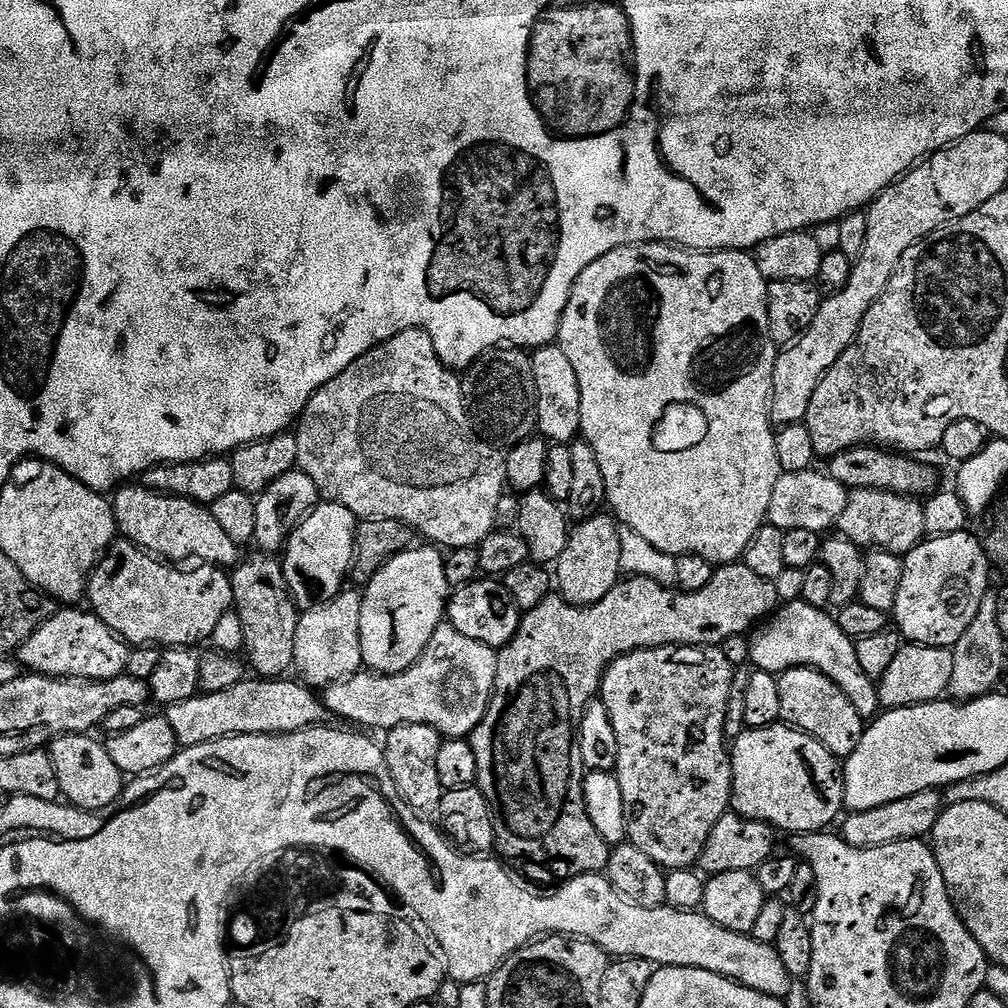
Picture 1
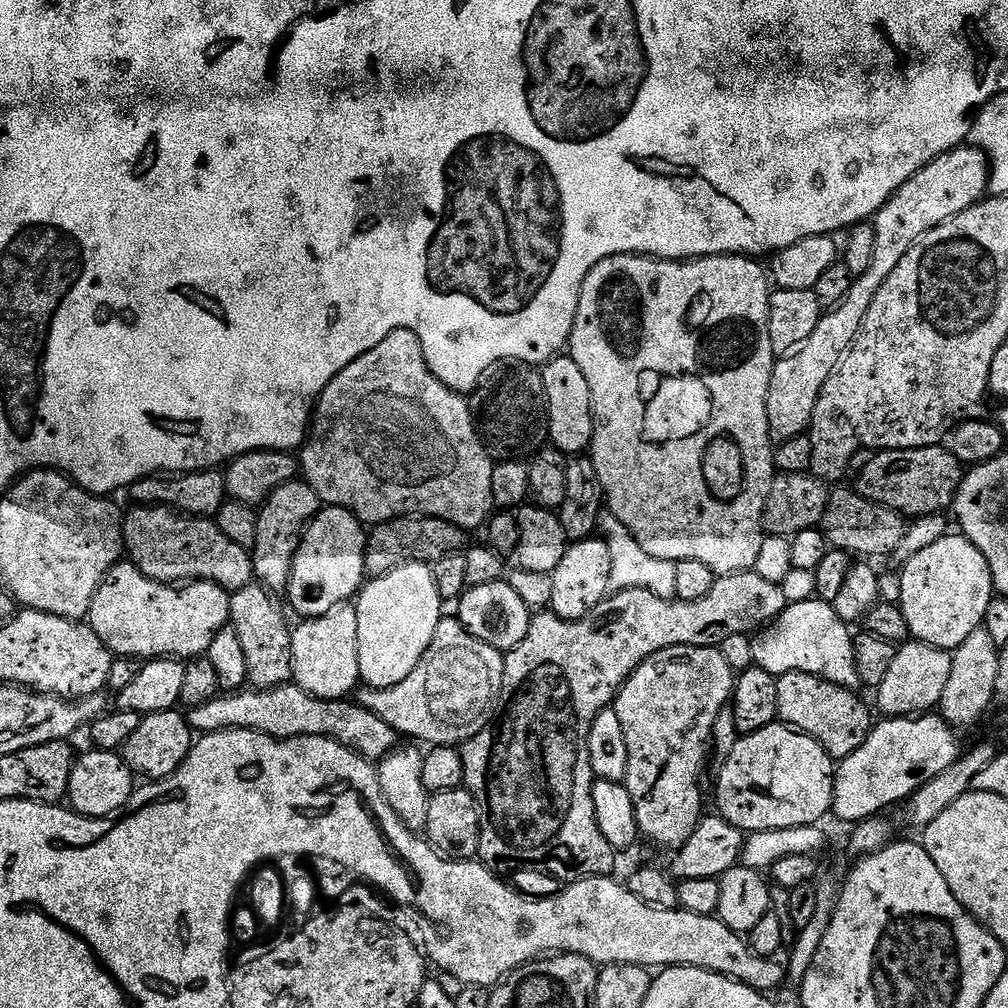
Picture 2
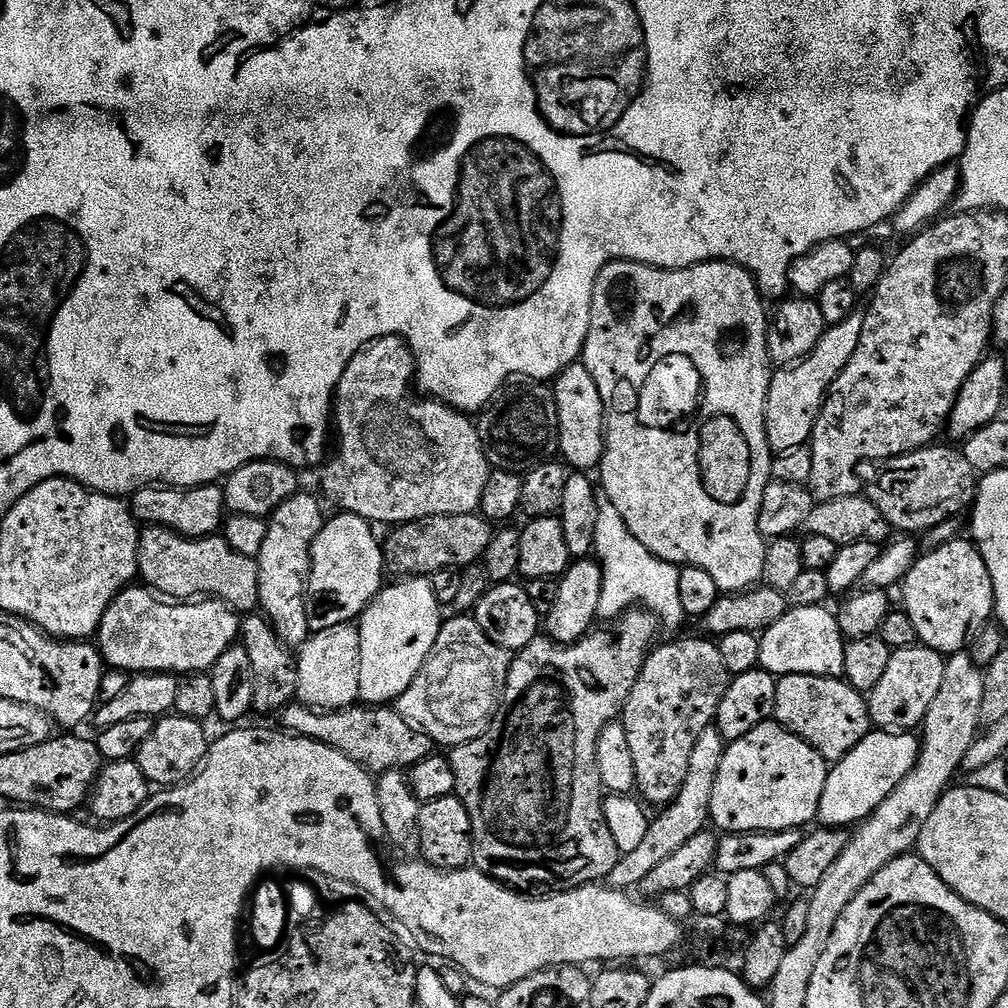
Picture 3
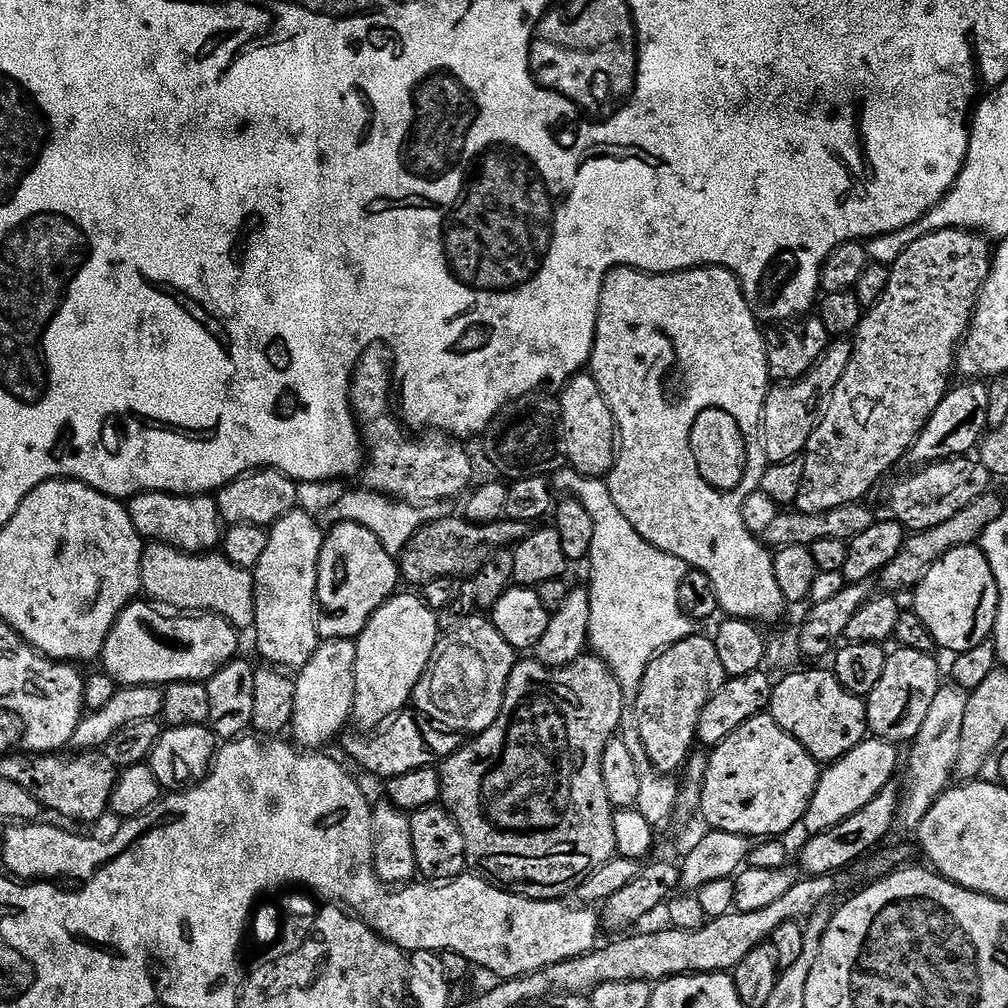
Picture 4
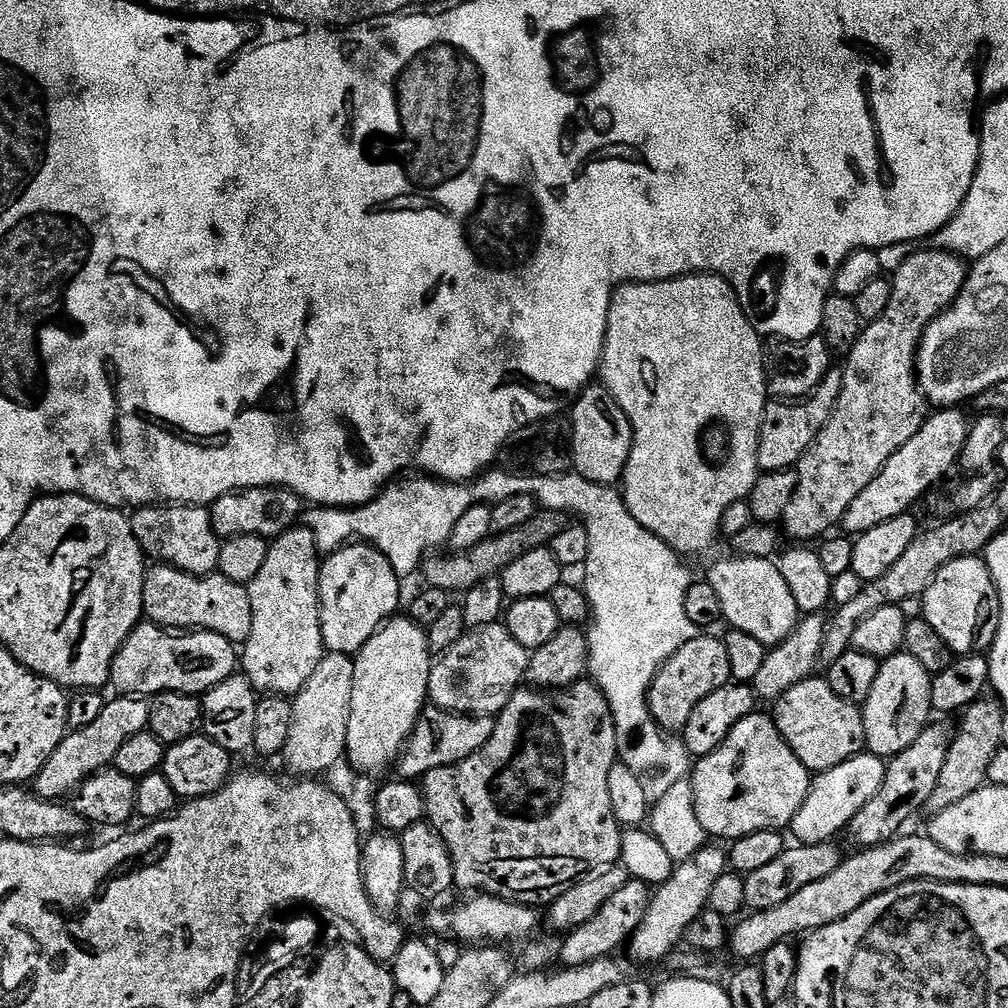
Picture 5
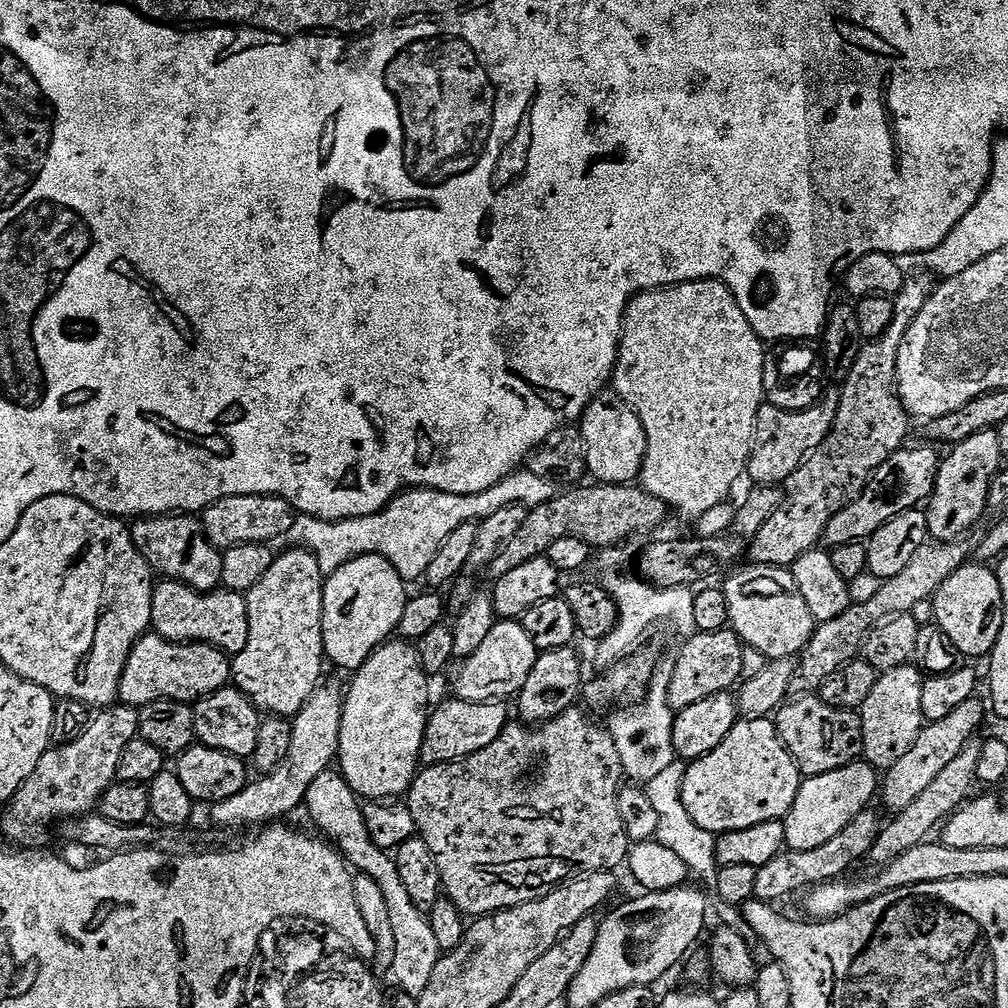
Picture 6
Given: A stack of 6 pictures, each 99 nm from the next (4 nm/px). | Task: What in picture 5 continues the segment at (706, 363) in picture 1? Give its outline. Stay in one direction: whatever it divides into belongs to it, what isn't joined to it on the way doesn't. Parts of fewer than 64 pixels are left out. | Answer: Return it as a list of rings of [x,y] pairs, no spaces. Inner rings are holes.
[[[693,274],[691,276],[681,276],[675,280],[649,280],[647,282],[629,282],[620,285],[615,292],[612,293],[612,301],[610,302],[610,310],[608,311],[608,325],[606,326],[606,338],[604,339],[604,356],[600,359],[599,379],[602,381],[602,387],[614,398],[614,402],[618,402],[618,406],[622,406],[622,410],[626,414],[626,418],[632,422],[632,449],[630,450],[630,458],[624,467],[622,477],[622,495],[624,504],[630,510],[630,514],[634,519],[646,526],[646,530],[650,530],[658,538],[662,538],[670,547],[678,554],[684,552],[704,552],[718,537],[718,518],[721,518],[727,508],[732,503],[739,500],[747,500],[752,495],[752,488],[756,484],[756,478],[760,472],[760,463],[758,462],[758,442],[760,441],[760,423],[764,417],[764,405],[769,403],[768,381],[764,375],[764,345],[759,332],[754,330],[752,323],[746,318],[746,314],[742,310],[740,300],[736,297],[736,292],[725,282],[721,276],[715,274]],[[733,555],[732,560],[720,560],[706,573],[708,583],[718,590],[722,602],[722,617],[731,627],[756,638],[765,646],[781,644],[796,628],[802,614],[786,586],[786,578],[772,560],[759,560],[753,556]]]

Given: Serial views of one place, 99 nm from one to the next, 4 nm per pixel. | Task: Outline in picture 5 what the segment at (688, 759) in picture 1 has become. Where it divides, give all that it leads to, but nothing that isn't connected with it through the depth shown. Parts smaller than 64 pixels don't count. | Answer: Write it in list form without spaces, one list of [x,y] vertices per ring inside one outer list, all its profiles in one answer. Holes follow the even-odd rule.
[[[701,634],[686,646],[682,646],[656,672],[652,685],[648,688],[648,709],[657,722],[657,726],[668,734],[683,733],[690,713],[702,698],[714,694],[731,680],[730,657],[723,639],[719,635]]]

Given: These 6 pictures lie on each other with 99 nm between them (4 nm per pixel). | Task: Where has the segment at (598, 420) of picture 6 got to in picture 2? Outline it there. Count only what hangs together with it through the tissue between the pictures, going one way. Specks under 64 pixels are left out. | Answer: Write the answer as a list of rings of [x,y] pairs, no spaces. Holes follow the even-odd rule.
[[[561,354],[543,365],[544,389],[548,403],[548,434],[551,447],[562,450],[575,458],[587,453],[594,438],[594,418],[592,417],[592,399],[586,374],[578,367],[578,362],[570,354]]]

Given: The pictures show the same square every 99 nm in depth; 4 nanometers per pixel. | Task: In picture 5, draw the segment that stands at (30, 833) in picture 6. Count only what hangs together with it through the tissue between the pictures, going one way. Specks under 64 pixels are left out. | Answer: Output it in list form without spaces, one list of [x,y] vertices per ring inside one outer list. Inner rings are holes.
[[[123,694],[109,699],[105,703],[102,714],[98,714],[95,722],[90,726],[69,731],[63,742],[50,754],[46,766],[42,766],[40,773],[34,781],[34,791],[43,800],[59,801],[69,794],[75,793],[80,783],[88,776],[92,776],[101,768],[106,768],[116,763],[116,755],[126,738],[134,738],[134,734],[145,731],[150,722],[151,703],[139,696],[126,696]]]

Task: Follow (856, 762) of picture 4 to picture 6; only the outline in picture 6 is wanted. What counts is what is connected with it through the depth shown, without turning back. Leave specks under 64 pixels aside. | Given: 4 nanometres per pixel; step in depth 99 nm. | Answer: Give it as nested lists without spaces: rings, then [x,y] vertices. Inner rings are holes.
[[[867,762],[848,764],[842,770],[834,770],[830,774],[809,776],[798,790],[798,798],[794,798],[794,806],[790,806],[784,817],[786,830],[785,845],[791,850],[814,850],[822,846],[838,834],[860,812],[869,807],[868,804],[878,792],[878,772]]]

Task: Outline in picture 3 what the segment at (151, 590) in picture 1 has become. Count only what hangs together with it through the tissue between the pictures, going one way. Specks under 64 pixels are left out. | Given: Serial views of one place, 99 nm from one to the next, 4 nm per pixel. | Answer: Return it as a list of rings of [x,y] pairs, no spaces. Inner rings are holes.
[[[129,586],[123,592],[119,592],[100,623],[98,647],[109,669],[129,674],[208,672],[218,662],[218,658],[222,658],[222,654],[226,654],[226,650],[237,643],[241,617],[220,600],[204,598],[199,602],[169,602],[153,594],[147,587],[136,587]]]

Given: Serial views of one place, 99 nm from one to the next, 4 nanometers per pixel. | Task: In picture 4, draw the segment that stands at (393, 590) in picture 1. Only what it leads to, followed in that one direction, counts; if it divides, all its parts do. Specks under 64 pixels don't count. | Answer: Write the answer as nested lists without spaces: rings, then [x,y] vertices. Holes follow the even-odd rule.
[[[397,594],[387,600],[370,618],[367,626],[355,637],[356,642],[356,685],[352,720],[360,723],[364,730],[376,730],[388,723],[393,716],[405,711],[416,695],[416,687],[434,654],[434,646],[442,635],[437,613],[426,607],[419,595]]]

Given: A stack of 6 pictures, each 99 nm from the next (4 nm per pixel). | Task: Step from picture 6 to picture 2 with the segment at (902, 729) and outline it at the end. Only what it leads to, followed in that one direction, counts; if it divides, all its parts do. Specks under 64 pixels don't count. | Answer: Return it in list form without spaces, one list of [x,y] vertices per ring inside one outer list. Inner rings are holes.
[[[919,642],[899,645],[894,654],[894,663],[886,673],[882,686],[875,689],[875,707],[880,707],[884,711],[883,715],[888,718],[915,718],[931,713],[940,703],[942,690],[946,690],[951,665],[951,651]]]

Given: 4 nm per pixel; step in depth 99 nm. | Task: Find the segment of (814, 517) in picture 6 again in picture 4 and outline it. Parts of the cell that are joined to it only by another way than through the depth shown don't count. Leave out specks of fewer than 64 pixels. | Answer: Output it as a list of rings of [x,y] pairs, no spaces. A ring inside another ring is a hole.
[[[951,228],[918,238],[918,242],[890,266],[886,294],[882,294],[880,301],[867,309],[860,320],[852,340],[850,366],[846,366],[846,374],[842,374],[838,386],[834,386],[832,395],[827,397],[828,409],[825,412],[823,409],[803,453],[802,490],[794,505],[795,511],[822,514],[838,510],[838,506],[859,504],[903,456],[905,459],[909,455],[912,443],[950,390],[948,375],[953,375],[958,345],[972,325],[976,303],[993,259],[993,245],[979,232]]]

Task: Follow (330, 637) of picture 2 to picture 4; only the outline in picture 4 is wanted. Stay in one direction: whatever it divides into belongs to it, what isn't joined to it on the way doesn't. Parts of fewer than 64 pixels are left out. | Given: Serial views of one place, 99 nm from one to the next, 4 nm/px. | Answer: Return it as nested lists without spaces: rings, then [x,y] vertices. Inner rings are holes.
[[[355,639],[323,641],[314,658],[310,658],[310,662],[306,662],[306,666],[295,673],[294,679],[296,689],[291,739],[304,750],[323,749],[320,747],[330,743],[336,735],[339,737],[345,731],[343,728],[352,720],[356,685]]]

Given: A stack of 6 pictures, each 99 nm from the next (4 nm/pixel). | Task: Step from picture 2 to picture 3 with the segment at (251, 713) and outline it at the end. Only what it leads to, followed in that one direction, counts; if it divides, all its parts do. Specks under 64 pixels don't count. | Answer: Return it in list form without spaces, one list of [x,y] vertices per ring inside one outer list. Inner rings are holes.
[[[293,702],[279,713],[283,727],[291,735],[322,742],[358,762],[369,774],[407,770],[433,755],[434,745],[421,728],[408,724],[392,706],[353,706],[339,710],[317,710]]]

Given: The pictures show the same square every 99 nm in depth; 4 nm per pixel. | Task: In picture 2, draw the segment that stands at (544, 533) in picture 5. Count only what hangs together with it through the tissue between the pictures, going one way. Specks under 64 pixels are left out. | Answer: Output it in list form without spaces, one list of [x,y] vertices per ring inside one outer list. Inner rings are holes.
[[[399,516],[397,520],[385,520],[383,524],[377,524],[367,533],[368,554],[366,556],[367,575],[375,578],[390,574],[401,564],[432,564],[437,560],[446,558],[448,554],[461,551],[465,546],[465,529],[457,524],[446,522],[437,516]]]

